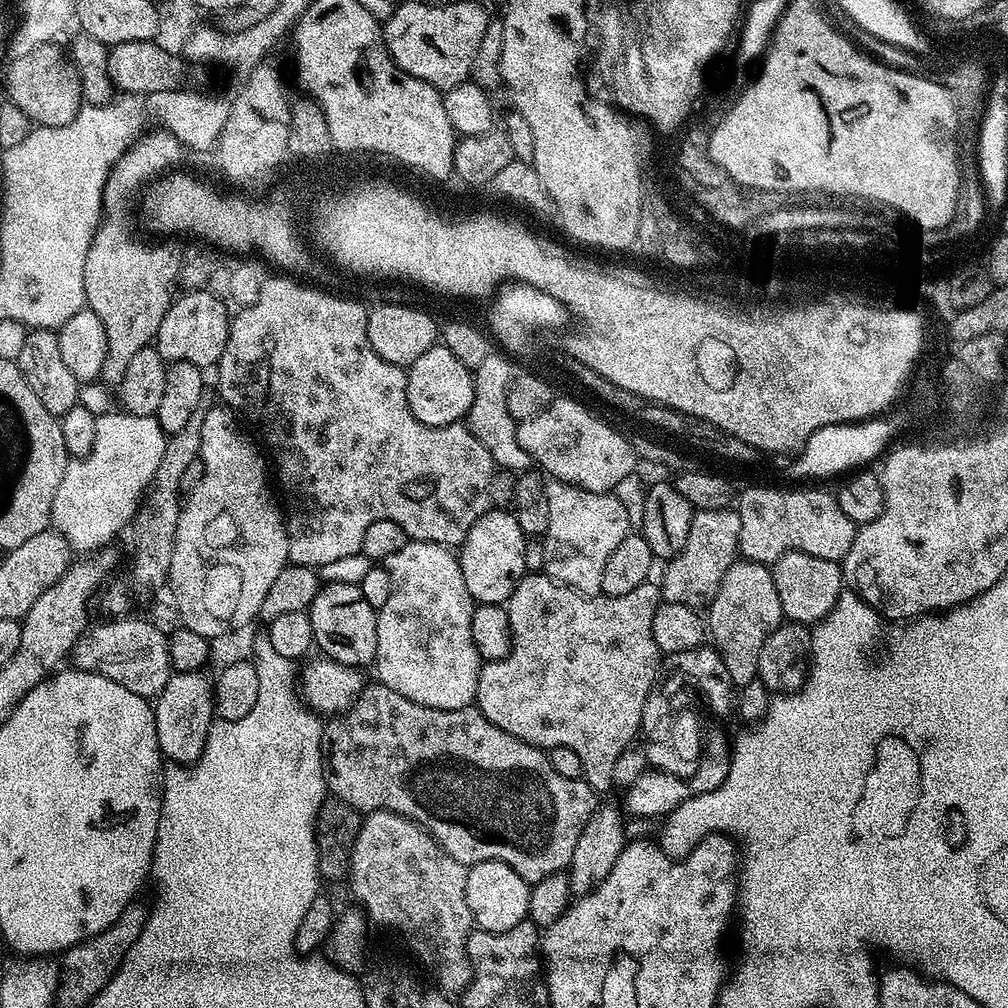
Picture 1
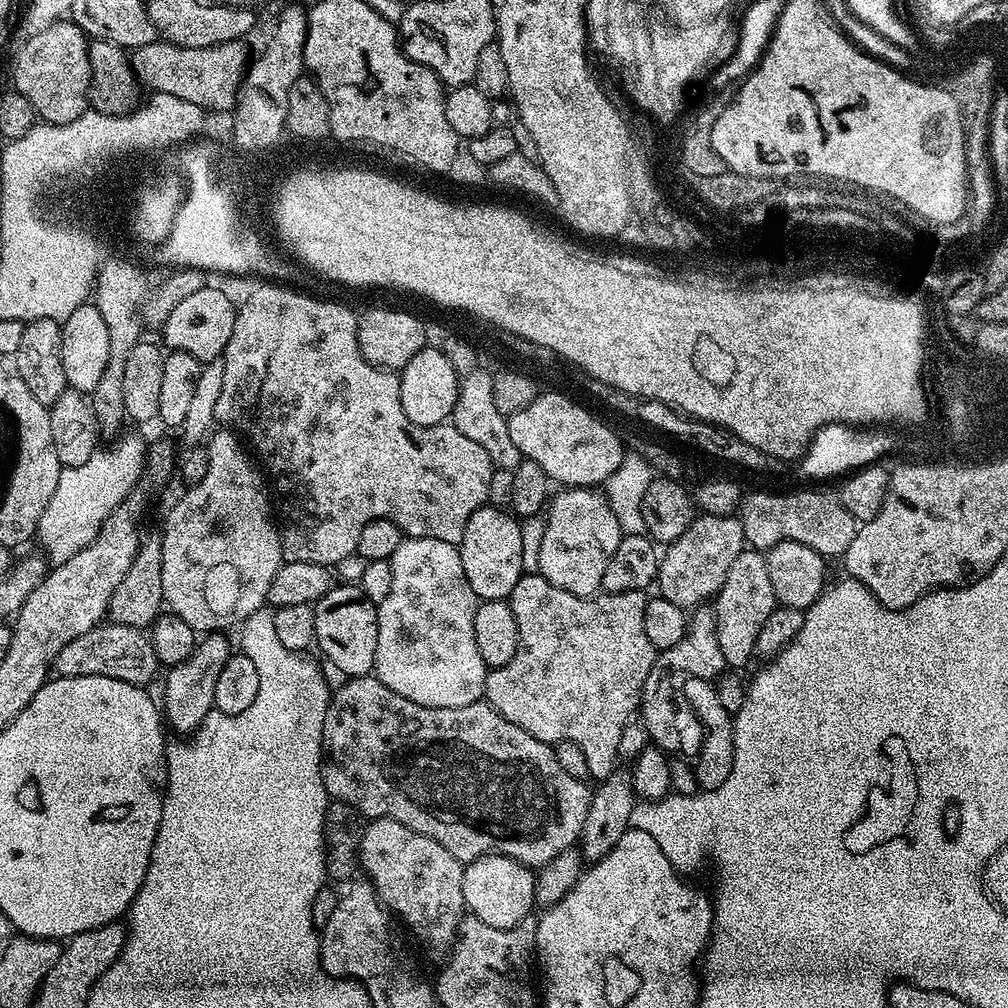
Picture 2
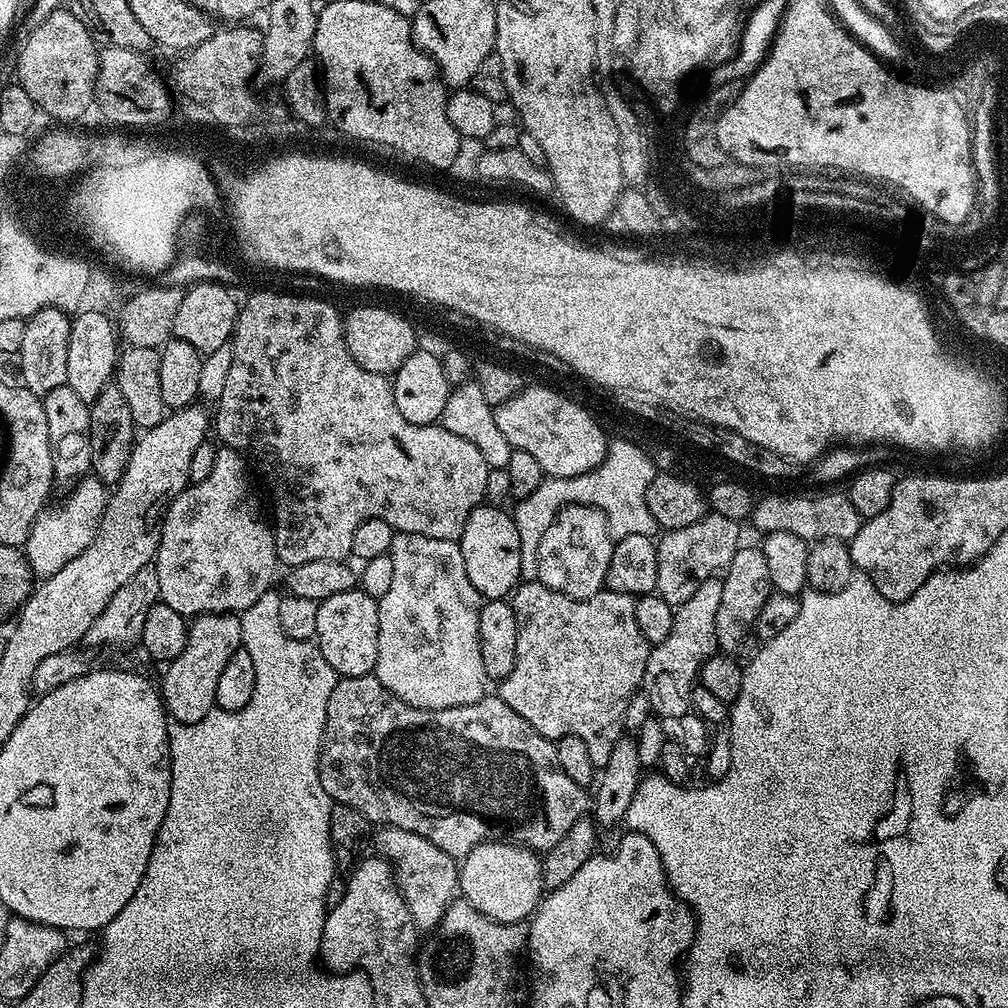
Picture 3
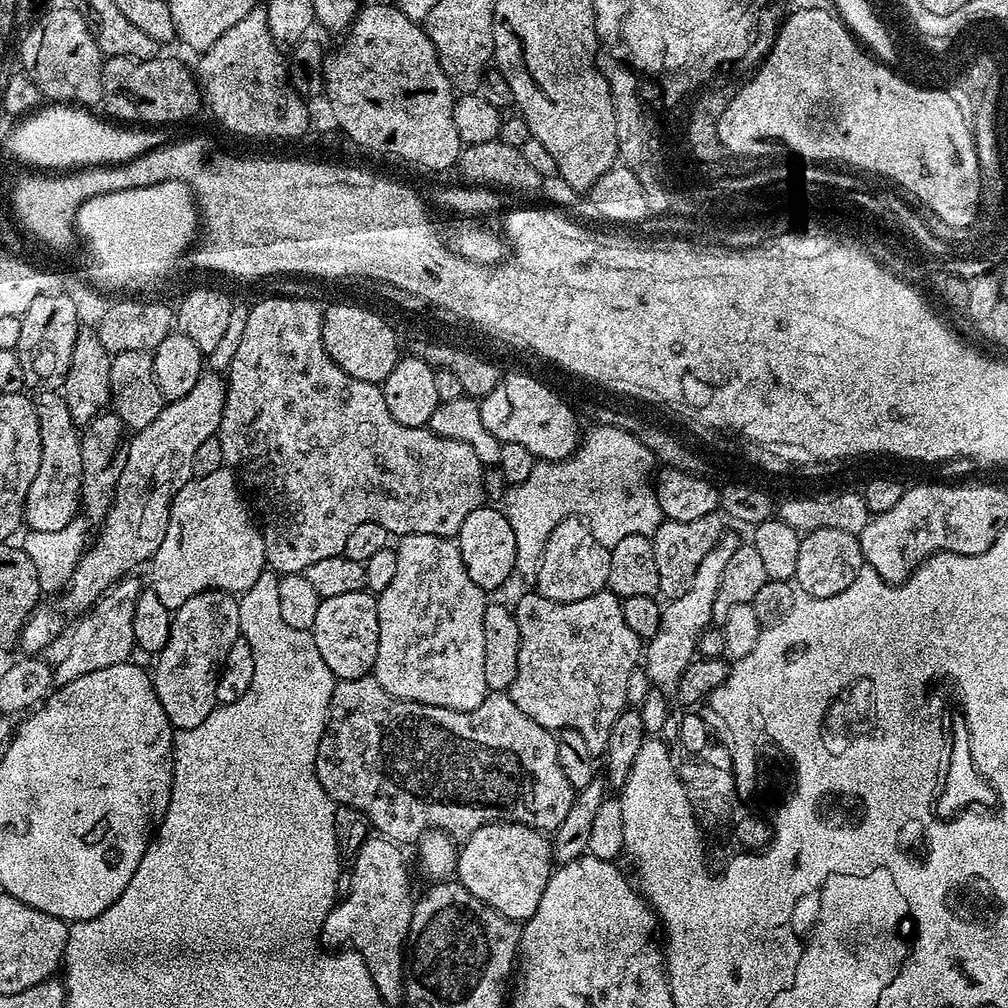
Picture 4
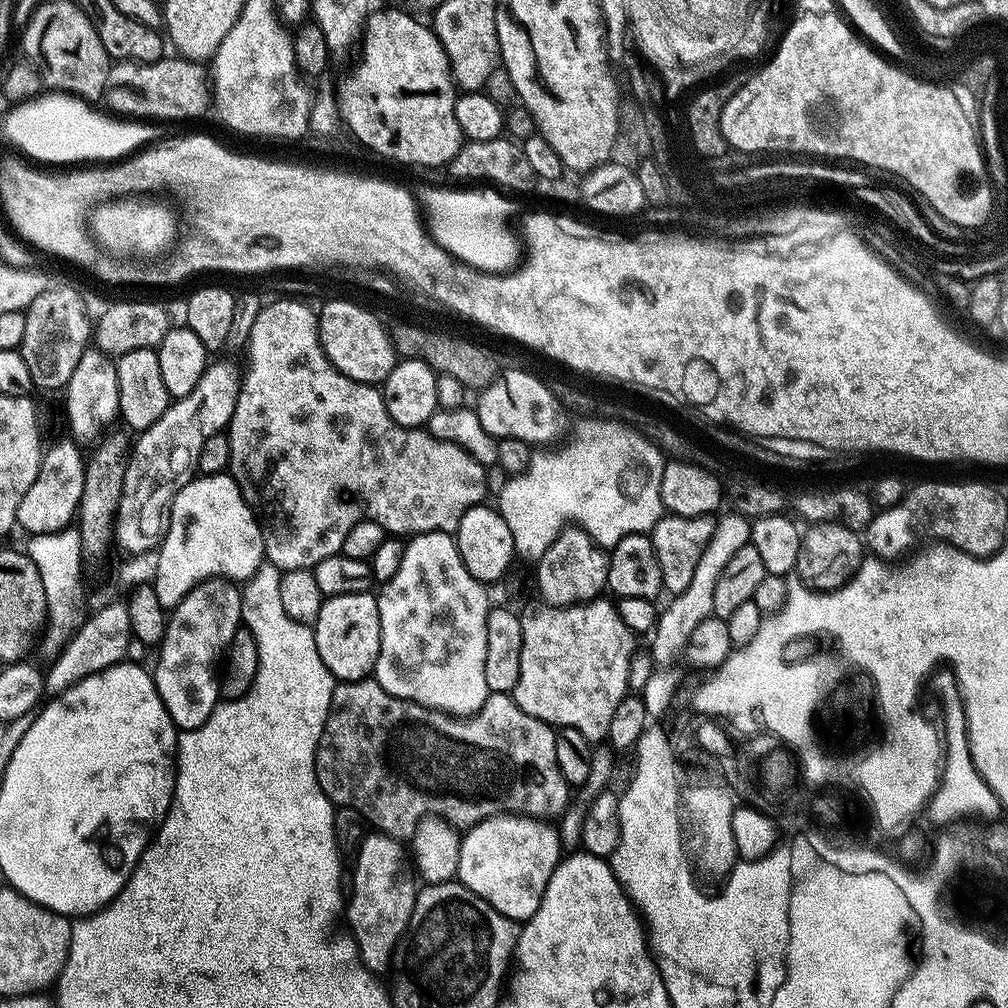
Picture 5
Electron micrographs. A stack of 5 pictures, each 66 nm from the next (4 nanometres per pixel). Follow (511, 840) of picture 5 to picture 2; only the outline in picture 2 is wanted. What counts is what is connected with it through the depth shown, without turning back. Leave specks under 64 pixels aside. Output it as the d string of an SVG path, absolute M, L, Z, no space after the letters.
M483 856L464 865L462 878L464 906L471 915L486 922L486 926L509 928L529 919L531 912L528 911L536 904L535 885L536 877L533 869L525 864L519 864L517 860L505 856Z

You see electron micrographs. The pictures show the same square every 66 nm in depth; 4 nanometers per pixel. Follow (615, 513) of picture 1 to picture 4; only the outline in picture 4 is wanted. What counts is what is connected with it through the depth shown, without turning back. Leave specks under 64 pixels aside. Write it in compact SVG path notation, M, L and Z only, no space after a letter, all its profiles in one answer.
M565 516L562 522L558 522L558 526L554 526L534 571L535 591L554 602L582 602L582 598L590 598L607 589L610 549L594 538L580 517Z

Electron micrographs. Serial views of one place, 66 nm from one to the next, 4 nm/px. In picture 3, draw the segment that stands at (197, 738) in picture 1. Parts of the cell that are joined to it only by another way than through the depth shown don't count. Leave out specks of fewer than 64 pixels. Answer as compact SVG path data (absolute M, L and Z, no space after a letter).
M205 612L188 624L188 645L178 658L167 661L164 681L159 681L158 691L167 715L178 724L193 724L210 709L216 707L218 678L226 662L241 648L240 618L230 612Z

